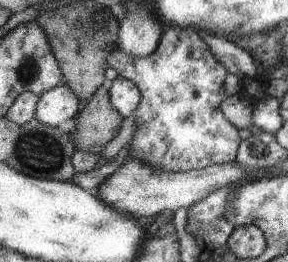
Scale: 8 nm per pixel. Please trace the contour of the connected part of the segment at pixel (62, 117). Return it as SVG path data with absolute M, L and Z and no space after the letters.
M66 83L41 95L36 118L53 128L68 127L81 112L81 99Z

